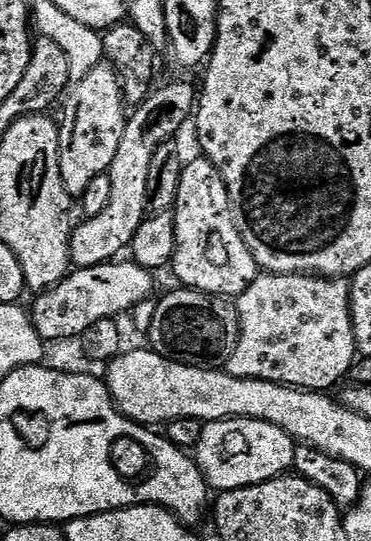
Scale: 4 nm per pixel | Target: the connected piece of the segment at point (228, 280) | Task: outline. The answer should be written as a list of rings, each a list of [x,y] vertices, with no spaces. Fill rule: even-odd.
[[[196,157],[184,164],[182,175],[179,177],[177,202],[172,207],[175,221],[175,253],[171,264],[171,271],[177,274],[182,288],[203,291],[206,295],[220,295],[222,297],[236,297],[245,292],[255,281],[259,268],[255,257],[247,249],[243,237],[233,219],[233,207],[229,204],[227,185],[219,173],[217,166],[204,157]]]

